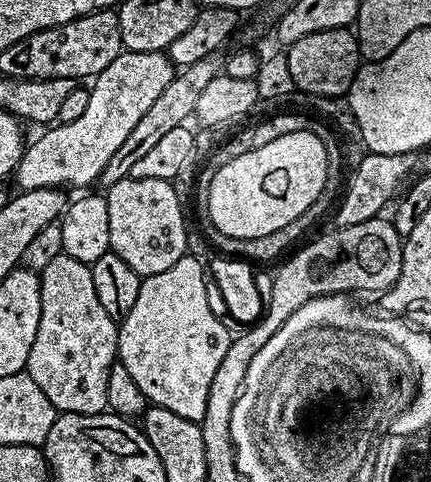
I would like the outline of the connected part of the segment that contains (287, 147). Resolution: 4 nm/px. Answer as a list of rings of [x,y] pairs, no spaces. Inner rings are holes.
[[[315,132],[281,134],[281,138],[233,158],[233,162],[217,170],[205,188],[210,227],[242,240],[273,234],[273,230],[281,230],[281,226],[289,226],[293,218],[305,214],[328,184],[327,151],[321,138]]]

